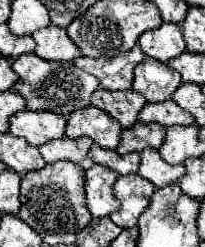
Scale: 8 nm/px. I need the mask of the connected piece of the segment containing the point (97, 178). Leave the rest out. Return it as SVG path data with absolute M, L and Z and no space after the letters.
M93 166L85 172L85 198L91 216L109 216L119 208L119 200L113 196L113 184L117 174L107 166Z

